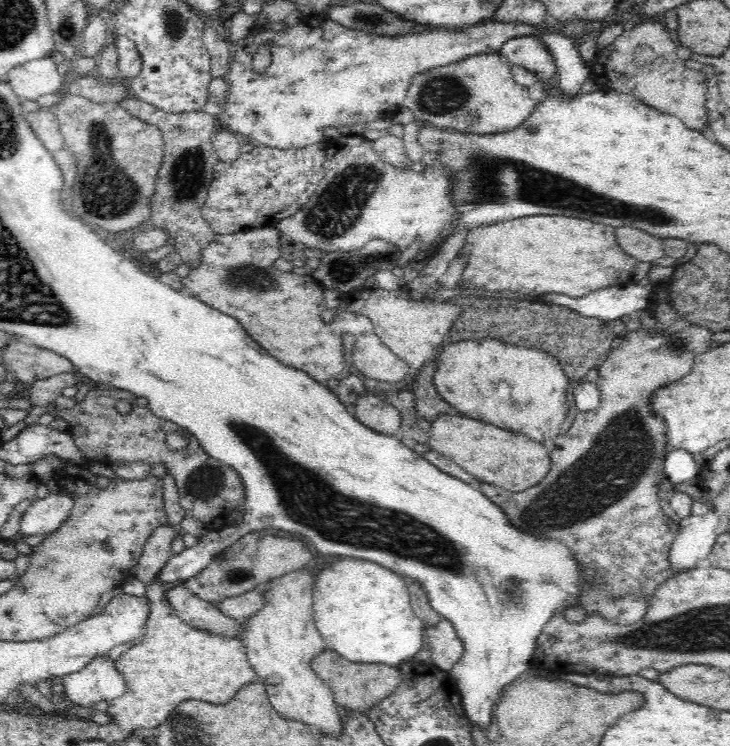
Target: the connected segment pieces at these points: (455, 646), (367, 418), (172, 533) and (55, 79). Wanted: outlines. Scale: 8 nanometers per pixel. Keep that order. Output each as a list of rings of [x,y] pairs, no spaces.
[[[441,617],[436,626],[426,627],[428,645],[432,652],[432,664],[444,672],[450,672],[464,654],[464,644],[450,620]]]
[[[367,391],[360,396],[352,413],[362,425],[374,432],[393,435],[401,428],[400,411],[373,392]]]
[[[172,524],[156,527],[143,548],[133,575],[145,585],[154,582],[172,555],[174,538],[176,538],[176,527]]]
[[[50,56],[31,60],[12,68],[8,82],[20,98],[37,101],[41,96],[63,91],[63,78],[57,68]]]

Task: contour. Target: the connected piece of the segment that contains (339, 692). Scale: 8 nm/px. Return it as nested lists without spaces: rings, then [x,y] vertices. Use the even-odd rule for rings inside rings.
[[[328,650],[312,660],[311,668],[332,690],[335,702],[343,712],[368,715],[376,704],[391,696],[401,682],[398,667],[381,663],[354,663]]]

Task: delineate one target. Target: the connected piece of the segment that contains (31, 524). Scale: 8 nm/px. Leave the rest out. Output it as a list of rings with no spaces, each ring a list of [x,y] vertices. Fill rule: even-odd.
[[[64,492],[60,495],[50,493],[41,499],[34,498],[19,522],[19,536],[48,534],[58,530],[70,516],[72,507],[72,497]]]

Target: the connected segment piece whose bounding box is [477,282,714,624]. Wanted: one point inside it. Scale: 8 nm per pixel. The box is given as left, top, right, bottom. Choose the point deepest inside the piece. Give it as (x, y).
(621, 538)

